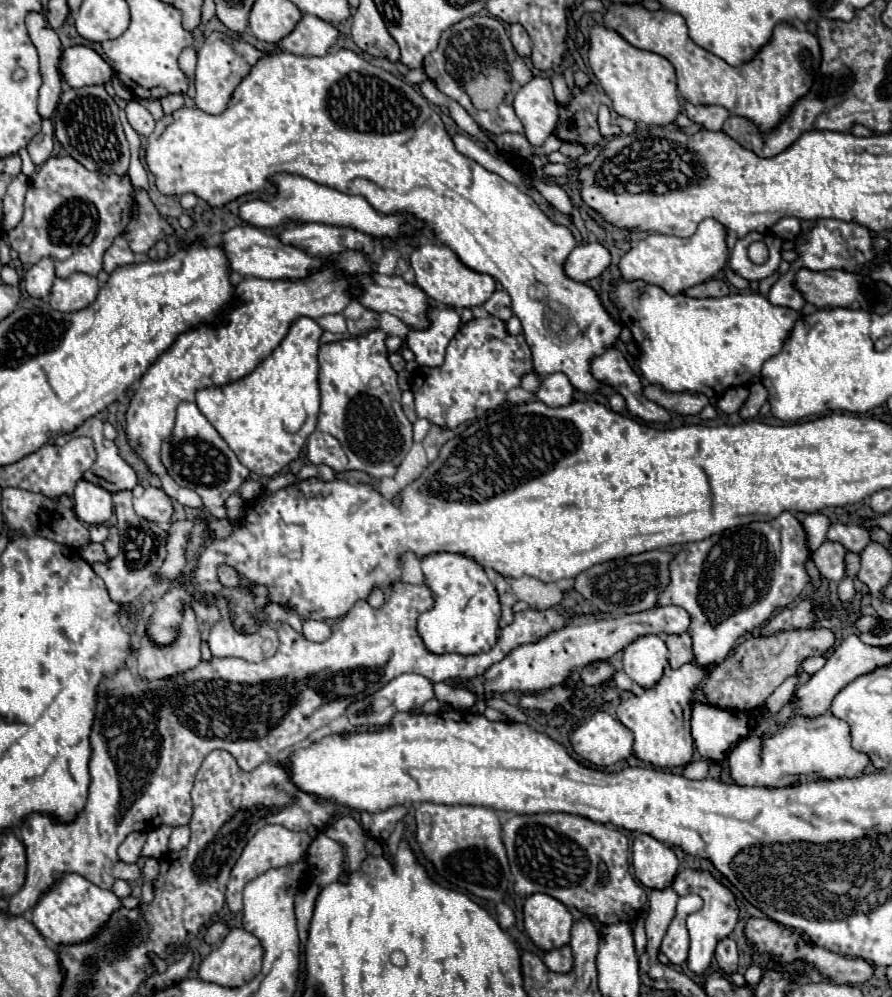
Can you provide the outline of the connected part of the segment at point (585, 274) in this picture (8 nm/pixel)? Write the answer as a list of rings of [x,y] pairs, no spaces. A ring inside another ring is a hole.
[[[583,244],[571,250],[563,264],[563,272],[575,282],[587,282],[591,278],[601,276],[609,262],[611,254],[601,244]]]

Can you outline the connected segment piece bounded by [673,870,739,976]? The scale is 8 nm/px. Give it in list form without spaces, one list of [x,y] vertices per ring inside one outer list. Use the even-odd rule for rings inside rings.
[[[699,870],[679,872],[673,880],[673,890],[679,896],[685,896],[685,894],[691,892],[691,894],[699,894],[703,898],[703,908],[687,916],[687,930],[689,930],[689,936],[691,936],[687,966],[689,966],[691,972],[701,976],[711,966],[717,942],[727,938],[733,932],[733,928],[739,920],[739,910],[737,910],[737,904],[735,904],[735,896],[723,884],[719,884],[709,872],[699,872]]]

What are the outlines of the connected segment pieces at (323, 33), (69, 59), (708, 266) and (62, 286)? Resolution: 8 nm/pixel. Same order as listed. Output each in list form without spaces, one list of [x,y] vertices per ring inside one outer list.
[[[303,16],[297,26],[277,42],[273,52],[291,52],[299,56],[323,56],[337,42],[337,28],[317,16]]]
[[[69,46],[61,54],[59,74],[71,88],[103,86],[113,80],[111,66],[89,46]]]
[[[707,218],[697,226],[695,234],[689,238],[649,234],[621,258],[619,268],[623,278],[639,278],[663,286],[663,290],[667,290],[669,294],[677,294],[695,284],[715,278],[723,270],[727,260],[729,260],[727,230],[721,222]]]
[[[71,274],[71,278],[57,278],[51,288],[51,308],[59,312],[77,312],[95,302],[99,292],[97,278],[89,274]]]

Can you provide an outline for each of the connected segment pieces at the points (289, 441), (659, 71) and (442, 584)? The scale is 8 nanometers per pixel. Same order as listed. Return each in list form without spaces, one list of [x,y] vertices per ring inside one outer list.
[[[311,318],[291,324],[283,342],[247,376],[197,392],[195,404],[221,434],[239,462],[259,476],[275,476],[293,462],[317,426],[319,384],[317,352],[323,328]]]
[[[593,26],[589,32],[589,66],[613,100],[613,108],[617,114],[639,120],[643,124],[671,124],[681,112],[677,98],[677,82],[675,70],[669,60],[655,52],[639,50],[631,46],[621,34],[605,26]]]
[[[437,552],[421,558],[421,570],[427,578],[427,586],[433,590],[433,610],[419,616],[419,636],[427,650],[433,654],[479,654],[487,652],[497,642],[499,630],[499,596],[485,570],[465,554]]]

